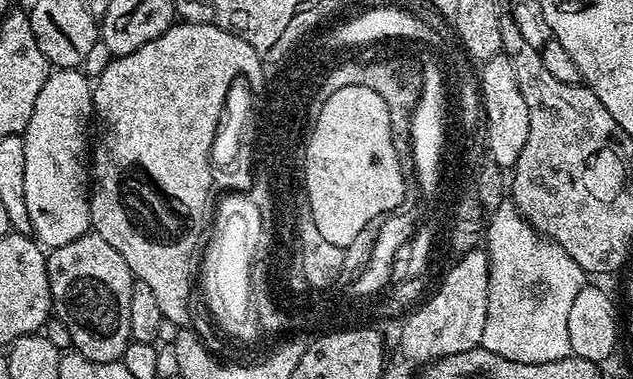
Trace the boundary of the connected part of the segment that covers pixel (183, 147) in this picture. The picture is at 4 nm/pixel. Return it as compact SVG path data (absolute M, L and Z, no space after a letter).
M179 21L168 27L163 34L156 36L144 48L136 48L136 52L123 54L110 60L110 63L102 70L98 82L93 83L94 91L94 113L96 115L96 126L102 131L98 134L98 143L92 146L92 189L90 191L90 225L93 233L104 236L120 256L128 264L128 268L134 273L137 281L148 284L152 297L156 299L156 305L160 307L163 318L172 321L179 328L186 328L190 323L190 289L196 286L196 256L204 242L204 235L208 230L208 211L211 209L210 202L210 170L212 163L210 149L213 138L220 129L223 121L223 110L225 108L225 97L228 96L229 86L240 76L245 79L251 87L257 88L264 82L262 66L257 59L257 53L240 36L232 36L232 32L224 32L215 26L209 26L203 22Z

